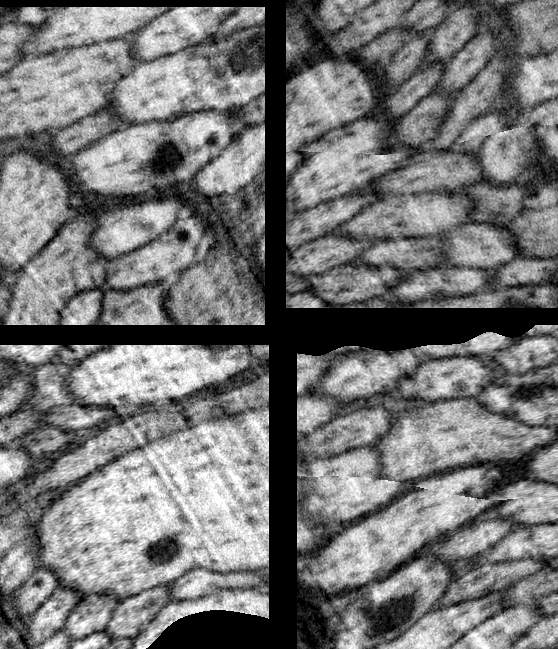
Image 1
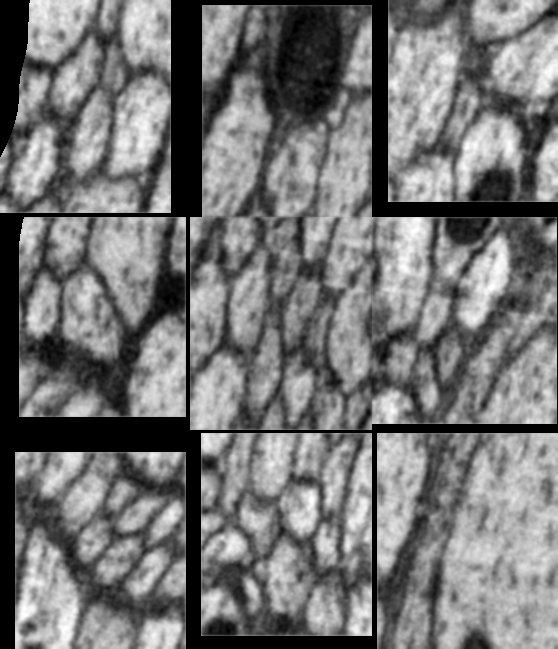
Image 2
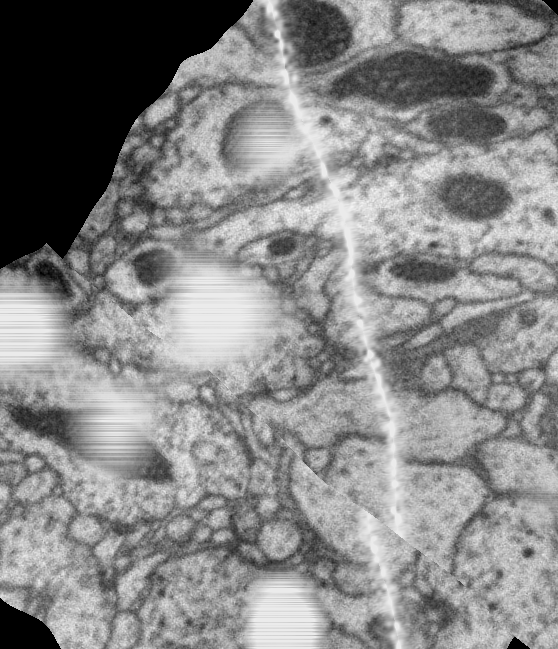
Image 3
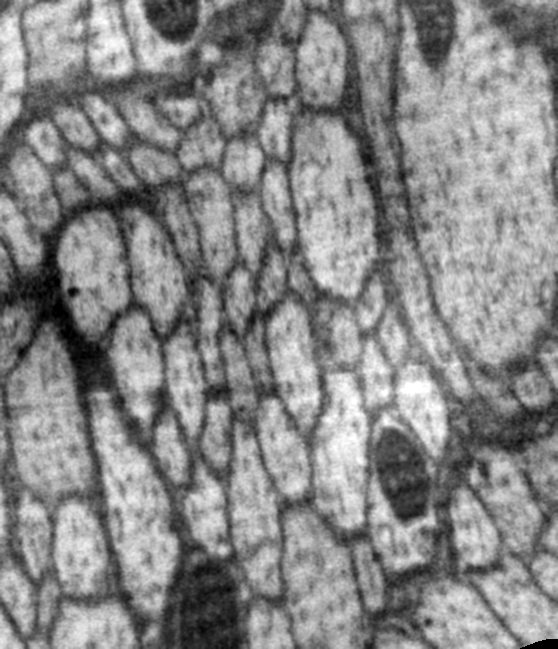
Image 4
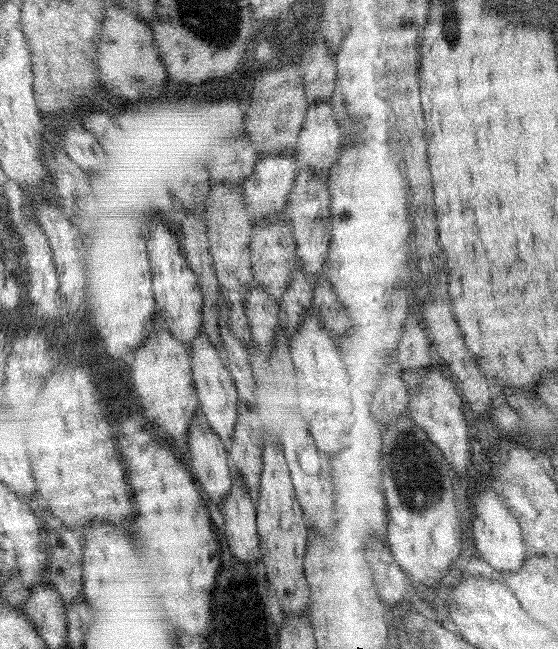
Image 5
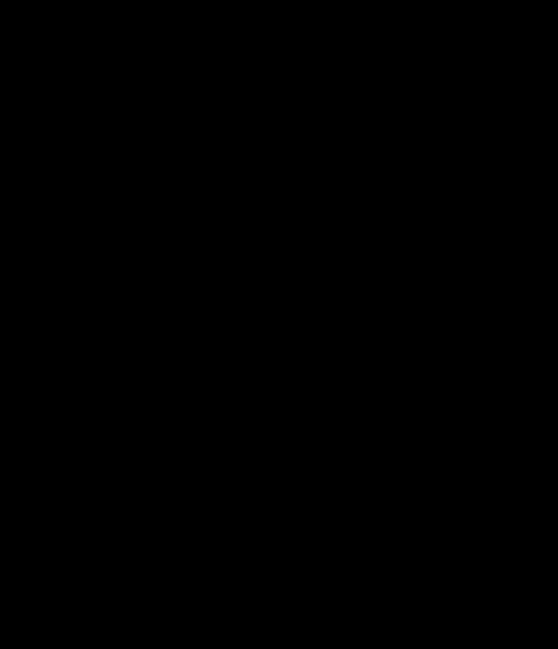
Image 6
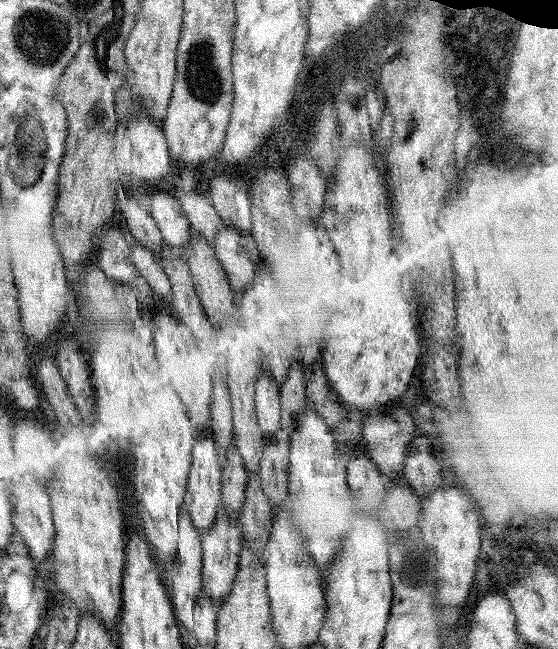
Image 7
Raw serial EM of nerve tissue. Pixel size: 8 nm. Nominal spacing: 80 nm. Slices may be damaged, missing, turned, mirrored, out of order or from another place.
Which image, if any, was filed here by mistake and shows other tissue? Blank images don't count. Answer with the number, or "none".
3

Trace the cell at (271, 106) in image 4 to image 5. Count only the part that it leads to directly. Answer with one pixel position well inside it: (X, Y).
(320, 141)

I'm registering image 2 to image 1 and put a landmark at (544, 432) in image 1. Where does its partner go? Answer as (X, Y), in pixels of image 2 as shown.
(127, 336)

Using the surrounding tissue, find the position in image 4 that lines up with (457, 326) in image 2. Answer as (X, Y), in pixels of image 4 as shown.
(394, 345)

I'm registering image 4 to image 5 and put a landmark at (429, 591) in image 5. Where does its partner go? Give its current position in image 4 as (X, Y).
(413, 611)

